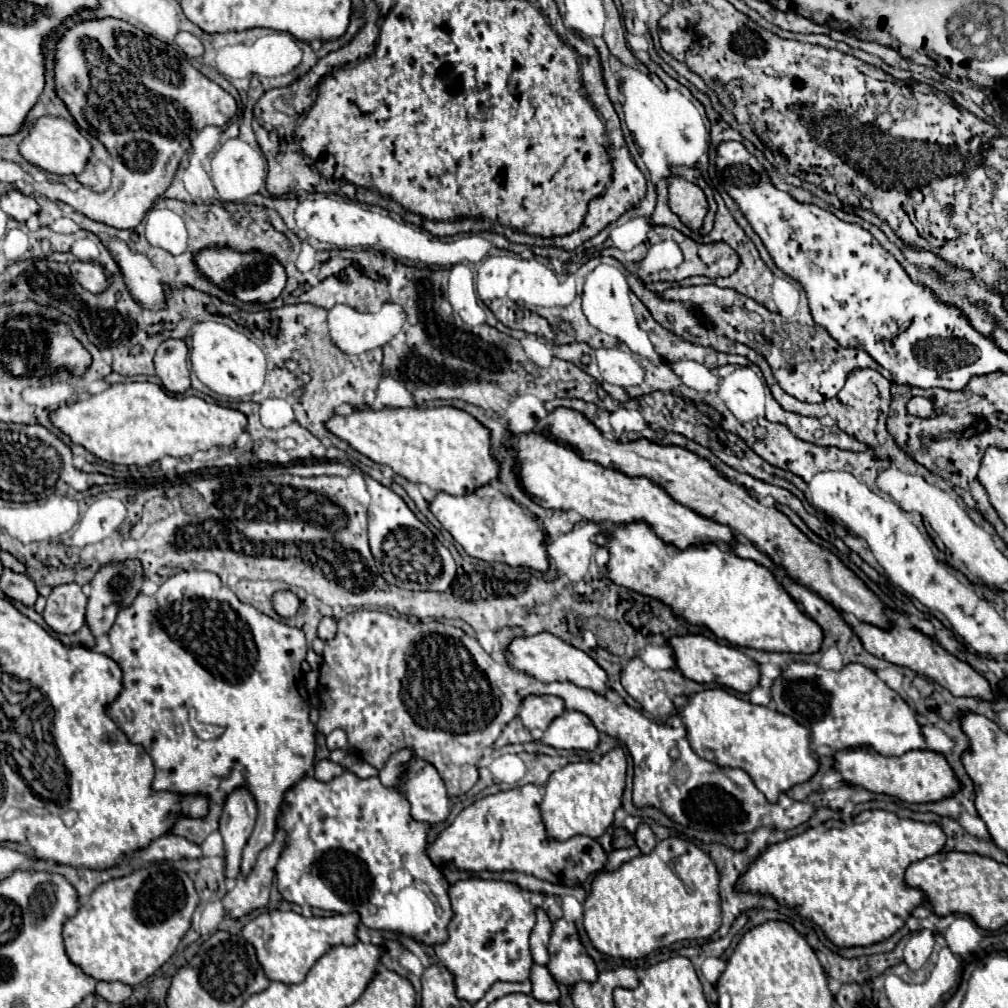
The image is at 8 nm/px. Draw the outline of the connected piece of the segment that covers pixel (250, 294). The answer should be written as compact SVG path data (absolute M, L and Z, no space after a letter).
M230 247L224 249L204 249L196 255L196 265L212 283L222 287L224 291L232 293L240 301L256 301L256 303L268 303L276 299L284 285L286 285L286 273L284 267L264 253L238 253Z

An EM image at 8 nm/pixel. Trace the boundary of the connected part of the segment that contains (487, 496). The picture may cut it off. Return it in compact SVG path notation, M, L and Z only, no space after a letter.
M484 485L474 493L460 497L438 493L430 503L430 509L470 557L482 561L498 561L510 567L530 567L540 573L548 571L544 529L532 515L528 515L512 499L504 497L494 485Z

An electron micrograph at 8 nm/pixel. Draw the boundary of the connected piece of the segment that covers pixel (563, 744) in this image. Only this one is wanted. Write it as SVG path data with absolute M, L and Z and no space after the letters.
M566 711L556 717L546 729L542 743L556 749L584 749L594 751L598 747L600 733L588 715L580 711Z

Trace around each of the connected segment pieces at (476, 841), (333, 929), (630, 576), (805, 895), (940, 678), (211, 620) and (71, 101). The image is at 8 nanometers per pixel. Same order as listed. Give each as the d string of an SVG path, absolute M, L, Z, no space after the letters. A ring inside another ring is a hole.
M534 785L516 787L488 795L464 811L428 845L426 855L440 869L458 871L520 871L558 885L580 885L590 873L606 863L604 849L590 837L578 835L568 841L556 841L546 835L540 819L544 791Z
M270 911L254 917L248 921L248 925L242 929L242 935L248 943L256 947L258 961L264 967L264 973L270 981L282 981L282 983L300 983L310 967L334 945L354 945L358 941L356 929L358 929L360 917L358 913L348 913L348 915L330 915L330 917L304 917L294 911Z
M646 523L614 525L608 529L608 539L610 539L608 577L616 585L622 585L630 591L662 601L672 609L676 617L682 617L692 625L706 627L716 637L726 639L728 643L738 647L752 647L770 653L804 653L804 655L816 653L820 649L824 631L798 609L794 599L786 593L786 589L774 579L774 575L766 567L750 559L742 559L732 551L722 551L716 545L692 545L688 549L678 549L658 539L656 533Z
M864 811L850 823L826 821L796 837L768 845L738 877L736 891L774 897L800 917L812 919L836 947L866 947L894 935L910 917L912 909L922 903L922 893L904 883L904 871L910 863L938 853L942 843L946 843L946 835L942 835L934 823L900 819L890 811Z
M860 623L858 627L854 627L854 633L862 639L862 645L872 655L876 655L880 659L886 659L886 661L890 661L894 665L908 667L918 675L922 673L924 677L928 677L928 679L936 681L938 685L942 685L944 689L948 689L954 697L976 697L976 699L984 699L984 701L994 699L988 681L980 673L976 673L968 663L960 661L952 653L944 651L944 647L940 647L940 643L932 641L930 637L926 637L924 633L920 633L916 629L904 629L900 625L892 625L892 629L882 631L882 629L874 627L874 625Z
M182 571L182 573L176 573L174 577L170 577L154 595L144 595L140 593L132 605L128 607L122 607L116 615L116 621L112 625L112 629L108 631L108 637L110 637L110 643L112 643L112 649L106 653L110 659L114 659L120 669L122 669L122 683L124 683L124 689L122 693L118 695L118 699L108 707L108 715L112 717L112 721L126 733L126 737L130 739L130 743L136 743L136 745L142 745L146 749L146 753L152 757L154 761L154 769L156 769L156 777L154 777L154 783L152 787L156 791L178 791L178 793L184 793L184 795L190 795L190 793L200 793L200 795L206 795L210 799L210 813L204 817L204 819L188 819L188 817L180 817L176 827L172 829L172 833L176 835L182 835L186 839L190 839L192 843L202 843L204 837L212 831L216 831L218 827L218 817L222 813L222 807L224 807L224 801L226 797L230 795L230 791L234 791L236 787L246 787L256 803L258 803L258 819L256 819L256 827L250 835L250 839L247 841L242 853L241 871L240 877L246 877L254 863L256 863L256 857L258 853L270 845L270 839L274 839L274 831L276 831L276 817L278 817L278 809L282 805L282 799L284 799L284 793L286 789L290 789L298 779L302 779L312 767L314 767L314 725L310 723L308 719L308 711L310 711L310 697L308 697L308 691L306 691L306 681L304 681L304 673L300 669L300 663L304 661L306 657L306 639L304 639L304 633L298 629L298 627L290 627L278 619L272 619L268 617L266 613L258 611L256 607L252 605L246 605L242 603L236 593L224 585L220 581L220 577L216 573L208 573L208 571ZM194 707L196 713L198 713L198 721L200 723L212 723L212 725L220 725L220 727L226 727L224 735L220 735L218 739L214 741L202 741L198 737L194 737L194 733L190 731L190 725L188 725L188 709Z
M114 17L84 19L84 21L76 23L72 29L66 29L66 31L64 31L64 35L62 35L62 37L58 39L58 43L56 43L54 81L56 81L58 89L62 89L62 91L60 91L60 99L66 103L70 115L72 115L74 121L80 125L80 129L82 129L84 133L92 133L92 135L108 149L108 153L110 153L110 157L112 157L112 183L110 183L110 187L108 187L106 191L96 193L96 191L92 191L90 187L80 187L78 191L70 191L64 183L48 183L48 181L46 181L46 197L52 199L52 201L64 201L64 203L68 203L74 211L84 213L86 217L90 217L90 219L94 219L94 221L102 221L102 223L106 223L106 225L112 225L112 227L116 227L116 229L134 229L134 227L144 219L146 211L154 205L154 201L170 187L170 183L172 183L172 179L174 179L174 173L176 173L176 169L178 169L178 165L180 165L184 153L186 153L188 147L190 147L190 131L192 131L192 129L204 129L206 125L220 125L220 127L222 127L222 125L226 125L226 123L236 115L236 101L234 101L234 97L232 97L230 93L226 93L220 85L216 85L214 81L210 81L208 77L204 77L196 67L192 67L192 65L188 63L184 51L182 51L176 43L172 43L172 45L162 43L162 41L158 41L156 37L146 35L142 29L130 25L128 21L114 19ZM68 85L72 85L74 89L68 91L68 89L66 89Z

